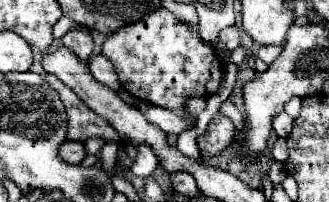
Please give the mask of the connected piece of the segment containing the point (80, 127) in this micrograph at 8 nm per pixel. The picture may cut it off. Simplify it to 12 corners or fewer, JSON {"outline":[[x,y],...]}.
{"outline":[[47,74],[67,112],[67,140],[101,138],[121,144],[119,134],[79,96]]}

